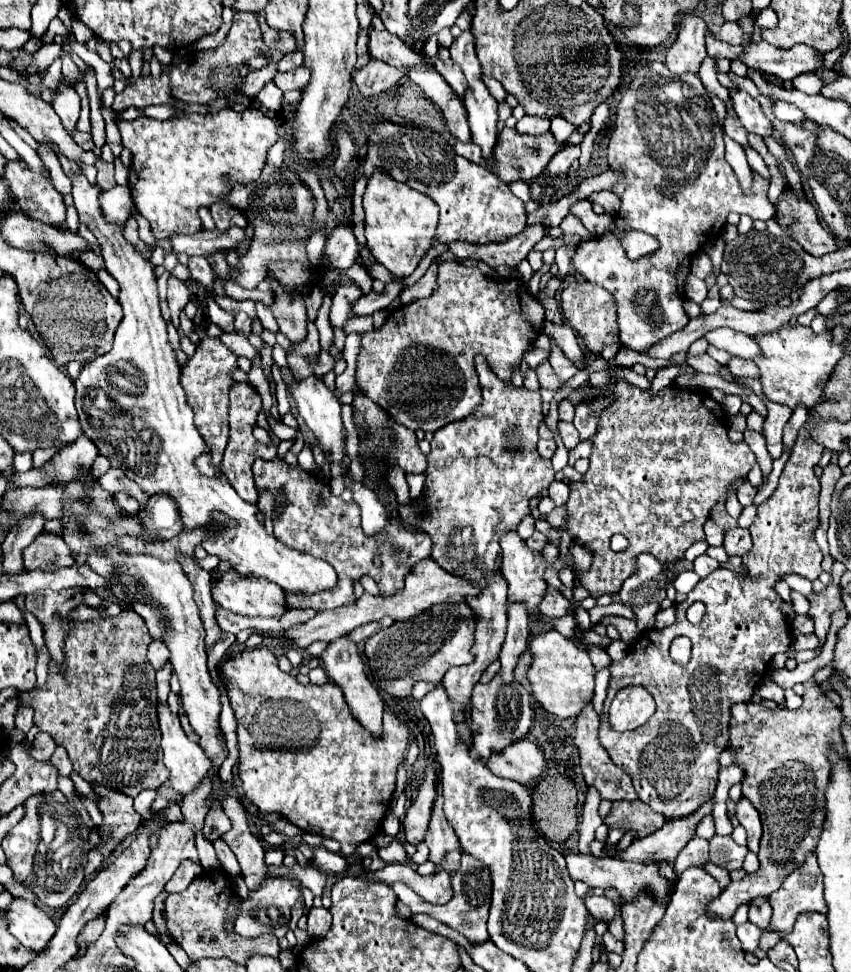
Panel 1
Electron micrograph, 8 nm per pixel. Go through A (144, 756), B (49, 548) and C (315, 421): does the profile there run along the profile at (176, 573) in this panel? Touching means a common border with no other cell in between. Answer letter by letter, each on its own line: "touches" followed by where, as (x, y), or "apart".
A: touches (143, 621)
B: touches (68, 548)
C: apart

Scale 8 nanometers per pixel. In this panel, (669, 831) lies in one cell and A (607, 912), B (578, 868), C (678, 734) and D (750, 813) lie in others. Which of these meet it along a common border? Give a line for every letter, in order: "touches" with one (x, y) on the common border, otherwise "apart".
A: apart
B: touches (636, 861)
C: touches (692, 813)
D: apart

